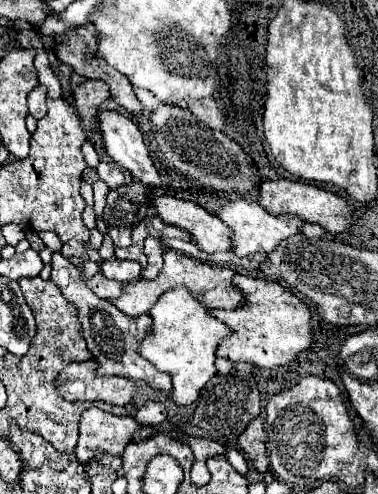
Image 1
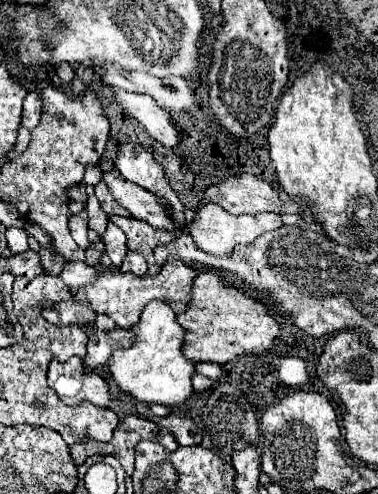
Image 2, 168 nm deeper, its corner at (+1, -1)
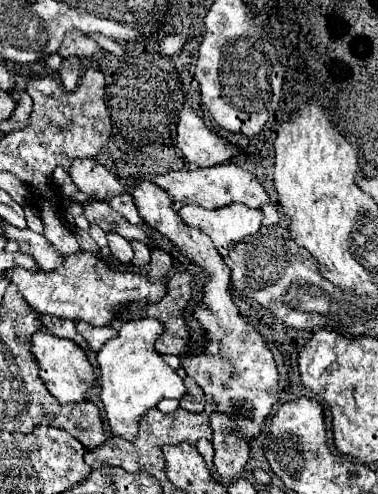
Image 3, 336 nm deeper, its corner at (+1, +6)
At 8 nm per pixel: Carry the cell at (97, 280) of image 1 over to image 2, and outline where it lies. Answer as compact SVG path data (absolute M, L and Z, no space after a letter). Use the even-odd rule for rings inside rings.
M69 261L61 273L61 279L69 285L69 289L77 289L81 285L91 285L95 283L95 275L99 271L83 261Z

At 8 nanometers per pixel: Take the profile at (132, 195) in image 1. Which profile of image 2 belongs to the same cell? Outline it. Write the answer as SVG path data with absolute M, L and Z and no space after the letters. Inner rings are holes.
M109 221L109 223L107 223L107 231L105 231L105 235L103 235L103 243L105 243L105 251L107 251L109 259L111 259L111 263L113 263L115 267L119 267L121 261L123 261L123 257L125 257L125 253L127 253L125 233L123 233L115 223Z

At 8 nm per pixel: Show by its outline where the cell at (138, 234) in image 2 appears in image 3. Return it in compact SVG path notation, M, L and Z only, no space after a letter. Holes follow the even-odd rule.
M83 202L83 214L89 224L97 224L103 232L115 232L125 240L141 240L147 246L153 246L153 238L147 236L145 226L131 226L119 212L109 206L109 202Z

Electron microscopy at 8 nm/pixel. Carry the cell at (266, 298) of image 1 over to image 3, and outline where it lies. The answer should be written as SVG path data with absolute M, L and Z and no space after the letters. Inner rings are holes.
M175 274L167 280L167 294L159 302L149 302L149 300L139 300L131 304L123 304L123 308L117 312L117 322L127 322L129 318L143 318L151 316L163 324L163 336L155 342L155 350L159 354L177 354L183 356L189 350L189 324L181 316L181 312L187 308L193 296L193 278L189 274Z

